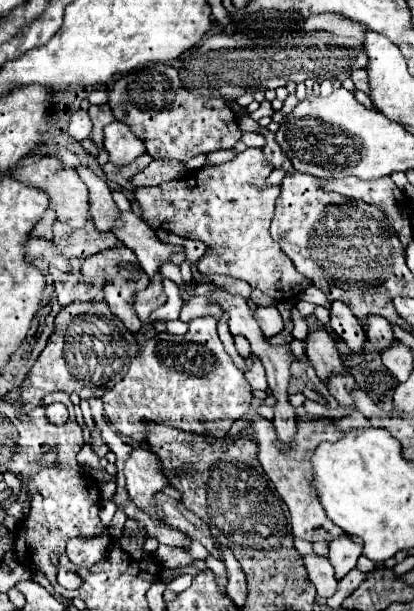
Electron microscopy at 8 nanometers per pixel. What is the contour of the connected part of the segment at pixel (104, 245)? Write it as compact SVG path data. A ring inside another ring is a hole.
M91 220L81 230L73 230L67 224L57 224L55 238L53 238L53 244L59 248L59 252L69 258L81 258L81 256L87 258L101 250L115 248L117 242L119 240L113 232L105 232L105 234L97 232Z

